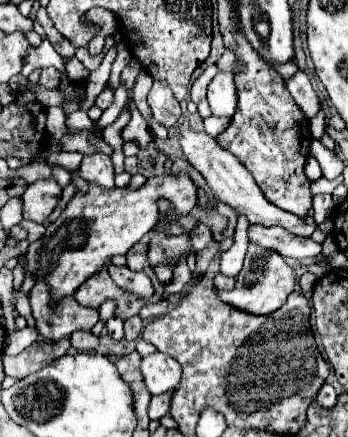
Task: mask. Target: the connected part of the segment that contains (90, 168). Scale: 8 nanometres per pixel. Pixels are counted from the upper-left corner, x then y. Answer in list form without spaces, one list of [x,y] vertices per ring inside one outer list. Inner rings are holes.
[[[89,154],[83,158],[79,174],[83,180],[87,182],[97,182],[105,188],[113,188],[115,186],[115,172],[113,172],[113,164],[111,158],[105,154]]]

